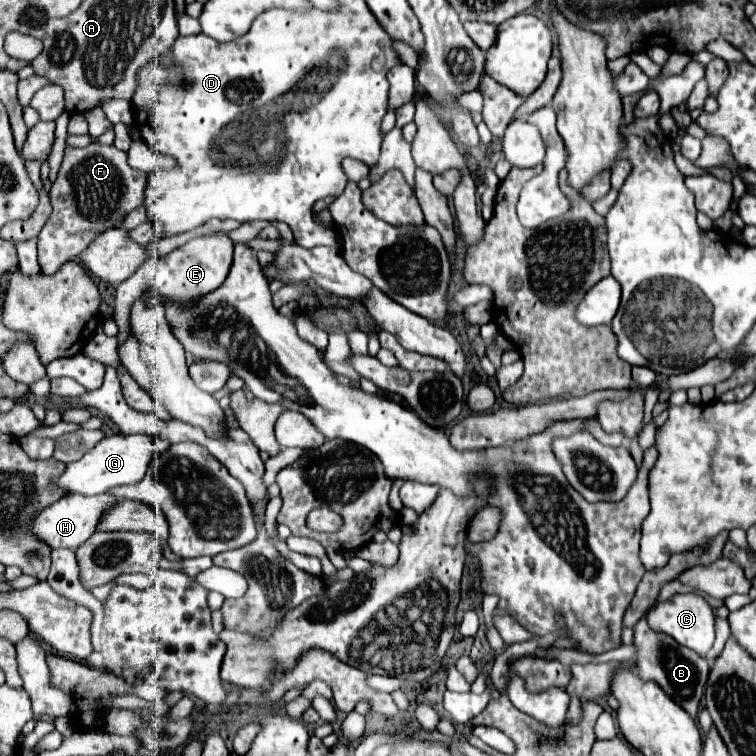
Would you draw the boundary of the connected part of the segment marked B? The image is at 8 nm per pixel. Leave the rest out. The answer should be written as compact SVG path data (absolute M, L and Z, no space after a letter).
M643 616L633 628L633 646L637 648L637 656L633 660L637 674L641 674L641 678L645 678L645 680L657 682L679 706L683 706L695 718L699 712L703 686L705 686L707 674L709 674L707 662L703 658L699 658L699 654L693 654L693 650L689 650L689 648L679 650L681 646L671 636L657 632L649 626L647 616Z

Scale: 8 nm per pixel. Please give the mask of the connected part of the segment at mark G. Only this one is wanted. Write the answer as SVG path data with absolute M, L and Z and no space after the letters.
M115 434L103 438L93 450L89 450L81 460L67 464L67 470L61 478L57 478L57 484L65 488L71 494L101 494L109 488L123 486L123 484L135 484L145 476L145 470L149 468L149 462L155 454L169 450L171 442L161 436L149 436L149 434Z

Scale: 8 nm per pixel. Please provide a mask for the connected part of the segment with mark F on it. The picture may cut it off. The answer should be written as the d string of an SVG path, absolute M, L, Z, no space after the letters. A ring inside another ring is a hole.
M91 142L85 148L67 148L57 180L49 190L53 206L39 234L39 264L41 270L55 272L63 262L79 258L79 254L105 230L117 228L129 212L143 206L147 188L147 174L133 170L127 164L127 154L115 146ZM79 232L91 232L95 236L75 236Z

